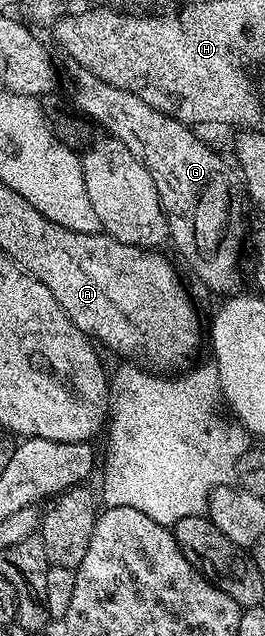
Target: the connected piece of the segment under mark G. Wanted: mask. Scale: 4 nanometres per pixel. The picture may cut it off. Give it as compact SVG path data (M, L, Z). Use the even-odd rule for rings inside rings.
M77 69L76 83L72 86L72 94L70 93L71 101L74 103L77 110L84 115L85 118L91 120L97 127L104 129L105 135L117 138L122 144L126 144L126 148L130 148L130 152L134 152L134 156L138 161L146 167L154 176L154 188L158 188L158 196L160 203L164 209L164 215L168 221L168 237L171 245L176 245L176 250L182 257L188 261L188 266L194 273L200 277L200 282L204 286L209 286L216 294L221 296L232 296L241 288L240 286L240 270L236 265L240 262L240 253L244 250L244 233L248 230L248 222L244 219L244 202L246 206L246 191L241 178L241 175L234 169L233 163L223 158L220 154L215 154L202 139L199 138L197 131L191 126L184 126L178 120L174 120L170 116L166 116L162 112L158 112L158 108L150 108L150 104L138 100L138 96L134 96L134 92L122 92L122 88L114 88L114 84L106 84L102 80L98 80L98 76L94 76L89 70Z

